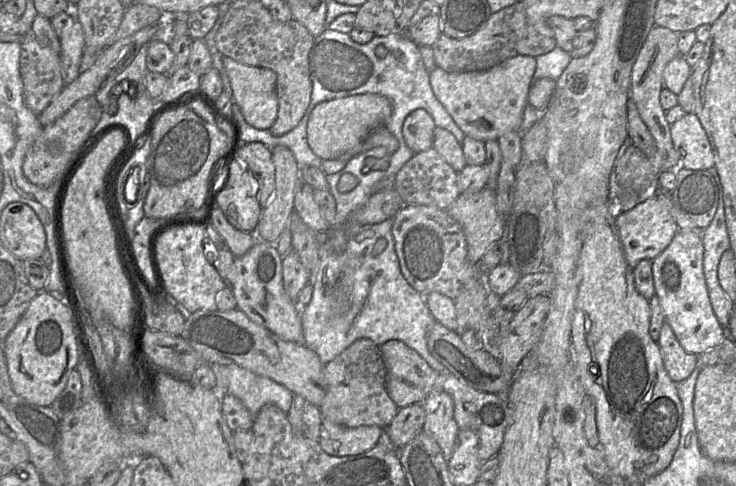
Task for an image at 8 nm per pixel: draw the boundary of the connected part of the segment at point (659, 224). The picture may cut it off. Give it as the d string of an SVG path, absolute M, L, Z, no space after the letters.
M656 195L648 196L634 207L616 211L615 224L628 265L634 269L641 260L653 260L670 244L678 230L666 203Z

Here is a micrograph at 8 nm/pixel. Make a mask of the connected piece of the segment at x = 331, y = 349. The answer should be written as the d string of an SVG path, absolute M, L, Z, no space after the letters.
M393 218L377 224L348 224L348 242L343 253L331 251L326 240L320 248L317 271L312 277L313 295L309 304L301 309L303 329L302 343L314 351L325 366L340 355L354 341L361 338L371 339L381 346L390 340L399 340L415 350L427 364L436 371L448 371L428 350L427 333L436 322L425 298L417 292L404 278L395 252L392 235Z

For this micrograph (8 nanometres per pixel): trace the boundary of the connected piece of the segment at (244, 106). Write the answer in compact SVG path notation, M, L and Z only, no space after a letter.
M223 56L222 61L231 84L233 101L239 106L244 120L256 129L270 129L278 115L276 73L268 68L241 64L228 56Z

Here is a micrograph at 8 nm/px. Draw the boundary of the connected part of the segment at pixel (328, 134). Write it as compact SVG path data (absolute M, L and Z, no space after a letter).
M356 94L321 102L308 120L308 144L322 160L349 159L362 152L362 143L373 130L389 122L392 111L390 99L379 94Z

